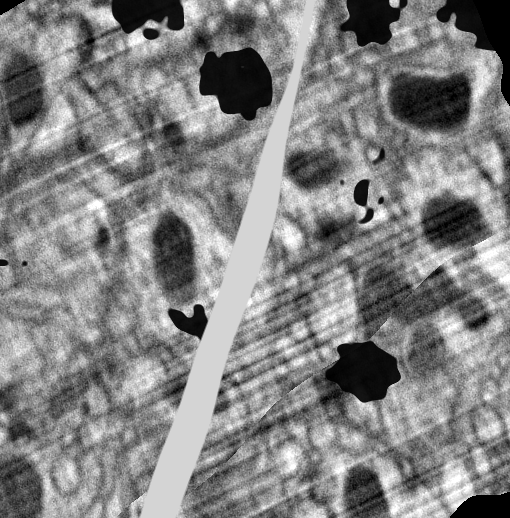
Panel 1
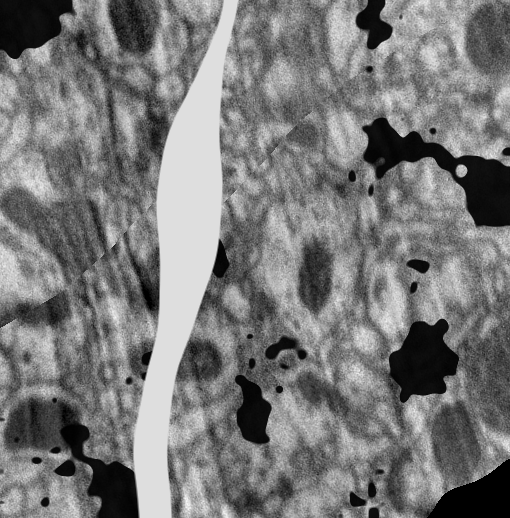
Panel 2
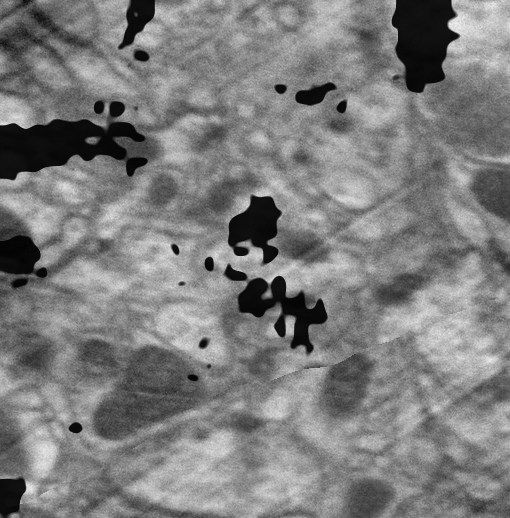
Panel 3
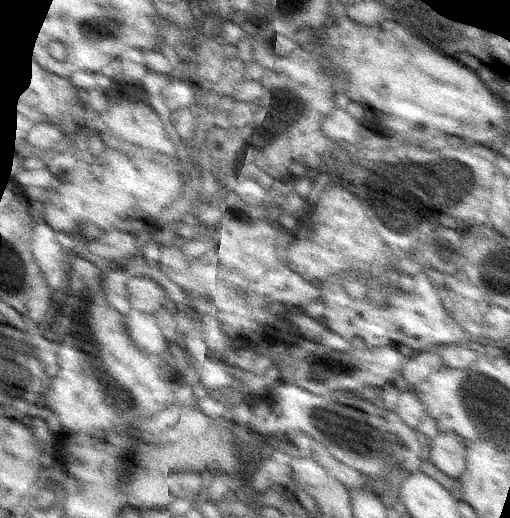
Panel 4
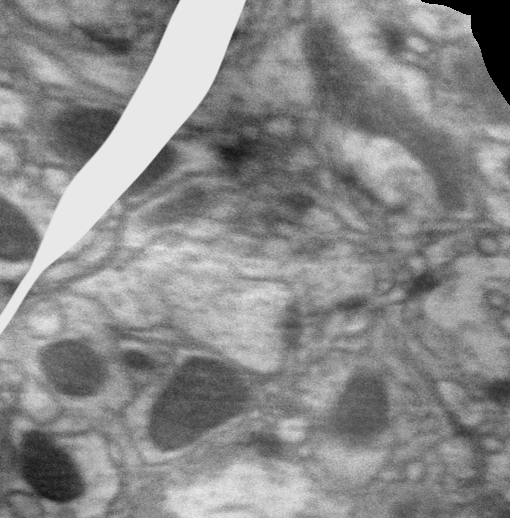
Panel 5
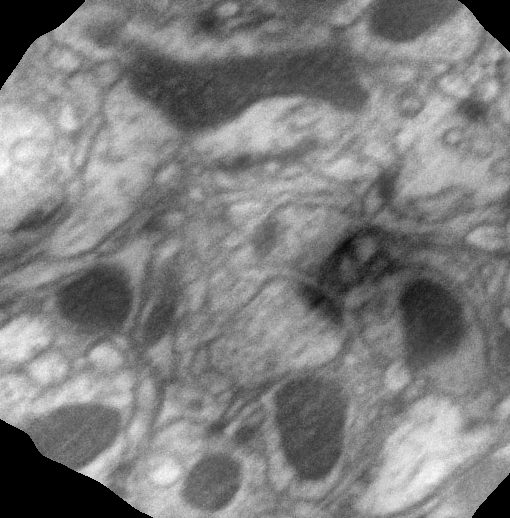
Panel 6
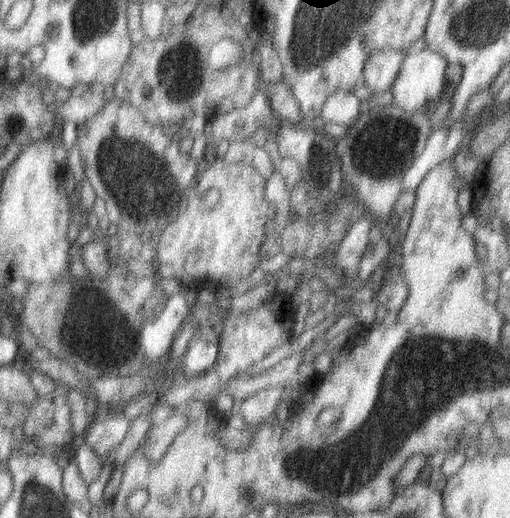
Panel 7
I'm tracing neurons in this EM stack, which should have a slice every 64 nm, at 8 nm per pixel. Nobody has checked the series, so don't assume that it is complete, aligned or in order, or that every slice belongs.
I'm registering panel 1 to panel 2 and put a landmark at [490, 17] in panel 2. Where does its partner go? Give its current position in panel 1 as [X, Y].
[17, 515]

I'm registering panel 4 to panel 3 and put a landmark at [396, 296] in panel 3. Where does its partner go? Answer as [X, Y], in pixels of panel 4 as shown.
[141, 218]

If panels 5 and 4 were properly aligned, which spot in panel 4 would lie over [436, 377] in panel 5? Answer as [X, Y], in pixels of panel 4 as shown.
[187, 139]

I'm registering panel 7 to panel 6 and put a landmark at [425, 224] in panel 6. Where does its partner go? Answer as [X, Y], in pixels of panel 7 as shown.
[165, 408]

